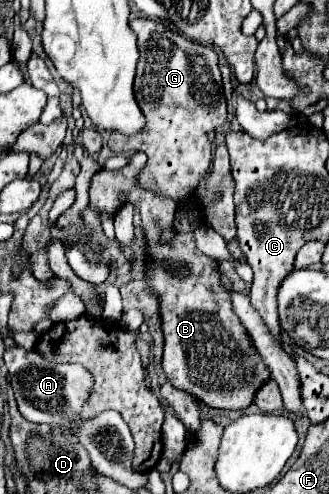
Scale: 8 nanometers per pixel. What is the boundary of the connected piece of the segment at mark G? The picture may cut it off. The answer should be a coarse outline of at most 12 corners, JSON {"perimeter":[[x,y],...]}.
{"perimeter":[[134,19],[138,185],[178,201],[210,169],[226,123],[218,55]]}

